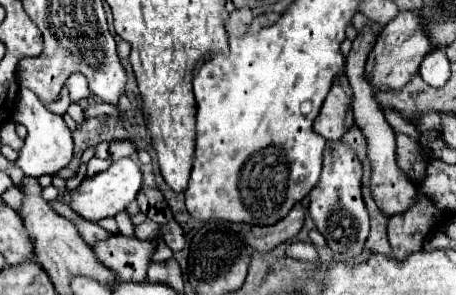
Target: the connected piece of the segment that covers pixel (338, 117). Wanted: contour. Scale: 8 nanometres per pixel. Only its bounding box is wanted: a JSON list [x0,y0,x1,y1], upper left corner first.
[314,75,352,141]

